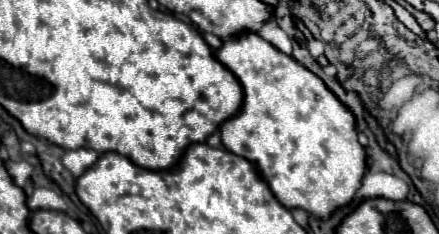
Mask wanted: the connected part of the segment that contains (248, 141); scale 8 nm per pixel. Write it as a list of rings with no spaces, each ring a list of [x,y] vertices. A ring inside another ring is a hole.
[[[242,32],[234,38],[222,40],[222,46],[214,50],[214,56],[238,78],[244,90],[238,114],[224,120],[218,128],[224,148],[252,162],[258,174],[268,182],[274,196],[286,208],[302,208],[316,218],[328,218],[338,206],[348,204],[366,170],[366,154],[358,142],[352,112],[316,74],[300,66],[292,56],[278,52],[256,32]]]

